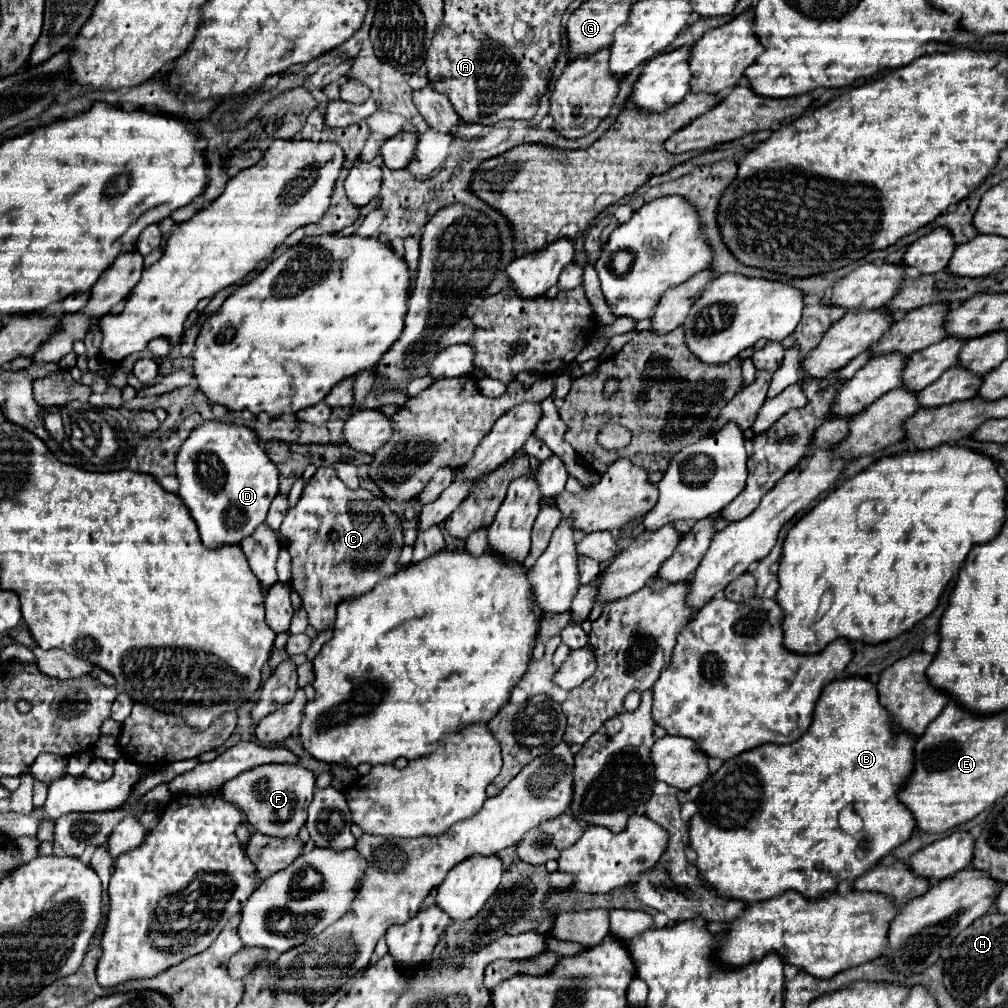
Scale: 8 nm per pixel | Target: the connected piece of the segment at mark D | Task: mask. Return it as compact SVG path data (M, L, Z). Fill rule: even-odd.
M213 420L203 422L183 442L177 456L177 478L181 482L179 496L197 522L201 542L207 548L241 544L241 540L251 536L251 532L255 532L255 528L265 520L269 504L279 492L279 472L275 464L265 456L263 444L257 440L255 432L245 426L233 426Z

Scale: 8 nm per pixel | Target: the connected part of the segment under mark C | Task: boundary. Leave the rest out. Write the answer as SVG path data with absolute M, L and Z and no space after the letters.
M333 466L319 468L315 474L319 474L319 480L311 478L311 482L305 486L297 506L285 514L279 534L287 540L287 550L293 558L291 584L303 600L303 608L309 614L309 626L313 626L317 632L325 632L333 630L335 626L337 604L347 598L363 596L377 582L397 572L397 560L403 548L403 528L399 516L387 512L385 500L373 496L363 488L345 488L345 484L337 478Z

